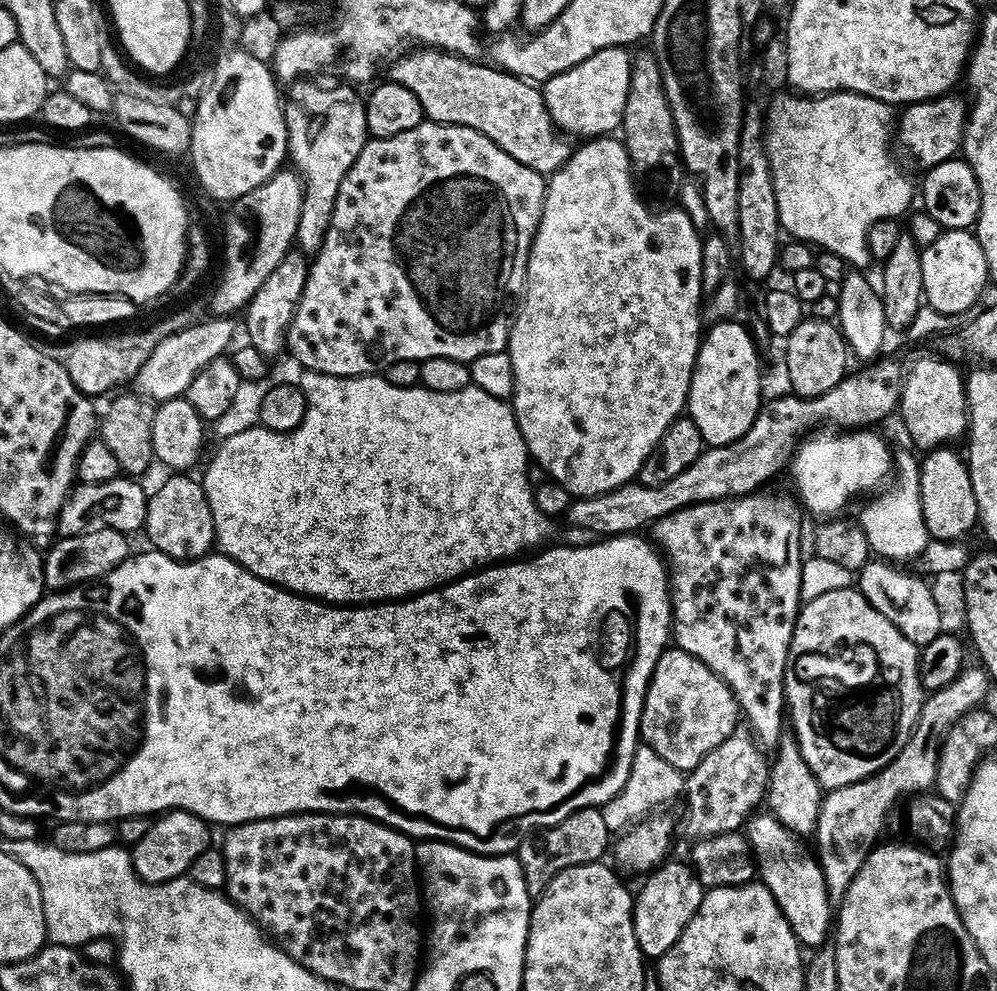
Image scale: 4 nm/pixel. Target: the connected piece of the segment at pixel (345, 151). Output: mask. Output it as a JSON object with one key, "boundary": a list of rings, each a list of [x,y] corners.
{"boundary":[[[296,82],[287,89],[286,103],[284,105],[284,117],[288,127],[288,155],[290,164],[304,182],[304,201],[302,202],[302,214],[298,222],[298,234],[296,244],[304,252],[315,254],[324,245],[324,238],[328,233],[328,227],[334,214],[334,202],[338,202],[338,190],[342,190],[342,182],[346,174],[358,162],[362,150],[370,139],[368,131],[368,109],[365,97],[359,96],[357,89],[348,88],[323,88],[320,84],[304,84]]]}

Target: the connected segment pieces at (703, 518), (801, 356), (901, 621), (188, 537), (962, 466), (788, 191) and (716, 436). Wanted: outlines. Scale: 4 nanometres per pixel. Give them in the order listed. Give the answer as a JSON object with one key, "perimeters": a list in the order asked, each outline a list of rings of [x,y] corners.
{"perimeters":[[[[756,490],[753,491],[751,496],[729,498],[718,500],[714,504],[696,504],[692,508],[683,508],[681,512],[670,514],[656,524],[651,525],[650,536],[658,545],[659,551],[666,557],[666,563],[670,569],[672,634],[675,647],[679,651],[701,660],[709,670],[714,674],[718,674],[718,678],[722,678],[722,682],[726,682],[726,686],[730,686],[734,698],[740,703],[740,710],[746,724],[748,720],[749,726],[747,725],[747,727],[750,729],[751,735],[765,749],[771,748],[771,750],[776,750],[780,747],[780,742],[786,735],[784,679],[786,678],[786,666],[790,658],[790,646],[792,645],[794,630],[796,629],[796,623],[800,617],[802,607],[800,595],[802,594],[802,570],[804,569],[805,557],[803,555],[800,556],[800,539],[804,536],[805,513],[802,511],[795,495],[792,495],[793,497],[775,496],[774,493],[768,491]]],[[[804,319],[798,330],[789,336],[789,374],[793,393],[801,400],[817,400],[819,396],[830,394],[834,386],[850,375],[848,356],[850,360],[850,345],[839,323]]],[[[873,559],[858,573],[858,590],[868,599],[870,606],[874,606],[878,614],[890,618],[890,622],[894,622],[894,626],[898,626],[898,630],[902,630],[902,634],[910,638],[910,642],[925,646],[945,631],[944,616],[940,613],[940,606],[936,603],[931,586],[903,570],[903,567],[895,563]]],[[[172,474],[168,481],[155,493],[151,493],[148,501],[148,513],[143,531],[148,532],[148,540],[153,549],[161,552],[163,556],[169,556],[175,560],[201,560],[213,551],[216,543],[216,531],[214,530],[214,520],[210,510],[210,502],[204,493],[204,485],[199,479],[191,480],[188,474]]],[[[945,446],[927,453],[928,456],[923,458],[920,465],[921,476],[921,502],[924,512],[924,520],[929,528],[929,534],[933,541],[963,541],[964,535],[971,530],[972,527],[977,527],[980,520],[980,511],[978,510],[978,502],[974,498],[974,486],[972,479],[968,473],[968,466],[963,455],[960,456],[956,452],[951,452],[951,447]]],[[[833,92],[817,99],[820,104],[800,104],[800,96],[790,96],[774,101],[766,112],[769,162],[781,226],[788,236],[817,244],[817,249],[836,254],[853,269],[868,270],[872,264],[868,245],[872,227],[883,220],[898,219],[912,204],[912,184],[892,161],[894,108],[856,92]]],[[[736,323],[714,324],[707,329],[692,375],[686,412],[698,430],[702,430],[708,448],[725,448],[742,439],[754,426],[762,407],[762,356],[751,331]]]]}

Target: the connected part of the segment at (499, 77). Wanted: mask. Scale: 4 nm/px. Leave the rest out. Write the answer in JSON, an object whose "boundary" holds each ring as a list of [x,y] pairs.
{"boundary":[[[421,47],[412,50],[409,56],[404,54],[393,59],[387,79],[398,86],[406,86],[406,90],[422,102],[424,115],[431,123],[478,130],[478,134],[490,138],[506,150],[510,158],[522,162],[522,166],[545,178],[551,177],[572,157],[574,148],[567,144],[569,141],[552,121],[543,91],[519,76],[480,63],[454,56],[451,52]]]}

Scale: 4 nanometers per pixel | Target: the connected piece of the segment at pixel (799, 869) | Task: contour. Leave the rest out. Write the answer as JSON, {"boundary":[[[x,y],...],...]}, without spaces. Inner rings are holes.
{"boundary":[[[771,814],[753,815],[746,825],[746,835],[756,857],[759,879],[774,894],[786,922],[805,949],[819,950],[829,943],[834,932],[834,901],[828,892],[819,859],[804,849],[805,841],[795,836]]]}

